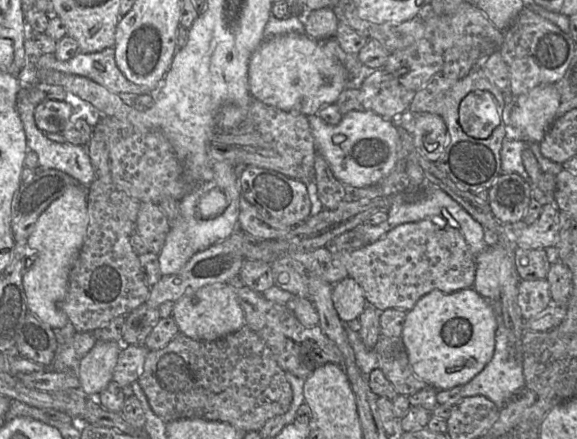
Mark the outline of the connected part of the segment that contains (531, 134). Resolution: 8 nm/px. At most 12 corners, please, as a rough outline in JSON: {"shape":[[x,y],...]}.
{"shape":[[555,84],[519,95],[506,138],[540,143],[557,118]]}

